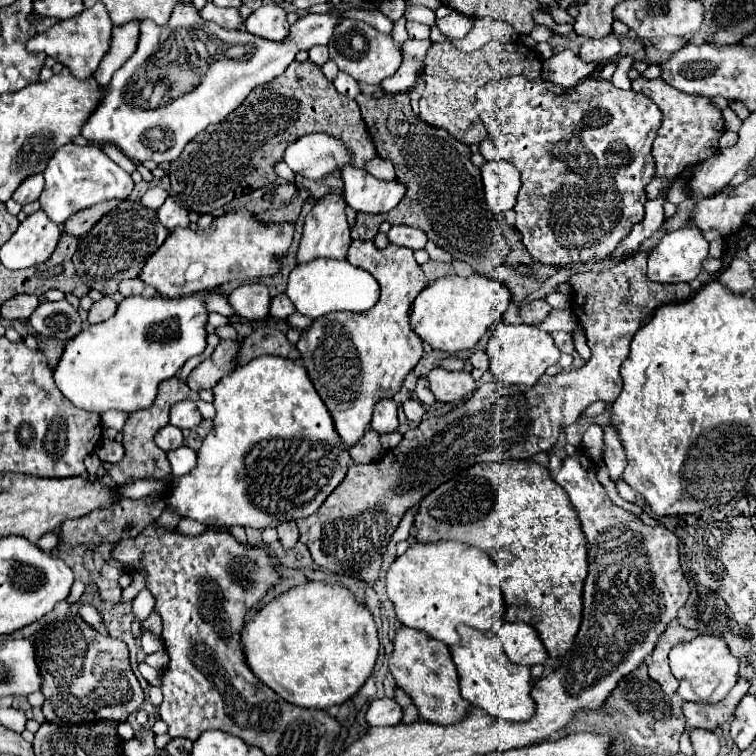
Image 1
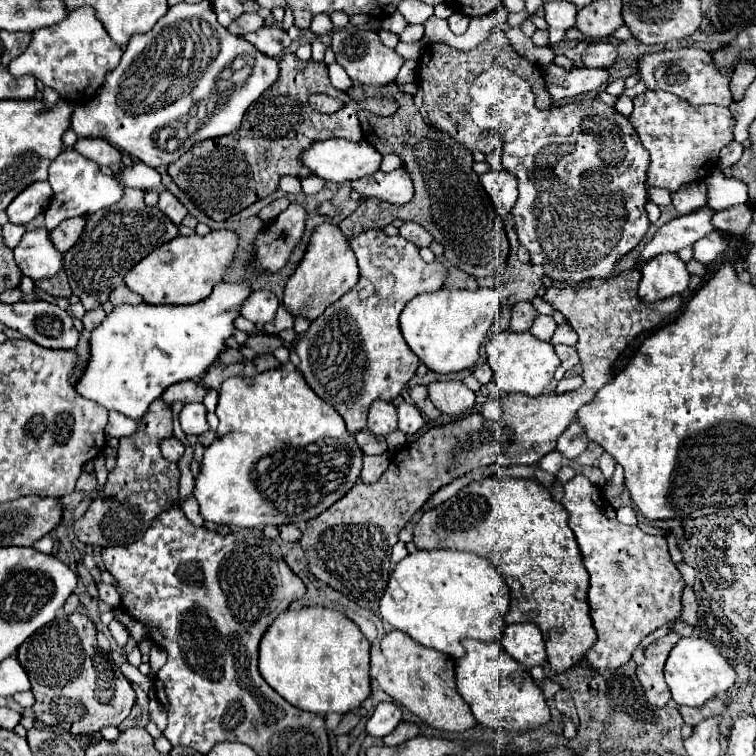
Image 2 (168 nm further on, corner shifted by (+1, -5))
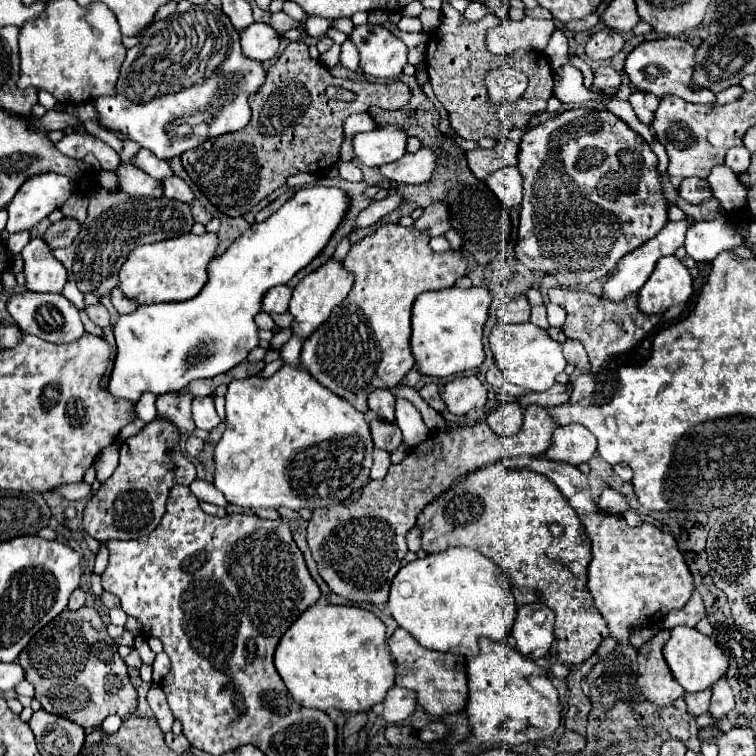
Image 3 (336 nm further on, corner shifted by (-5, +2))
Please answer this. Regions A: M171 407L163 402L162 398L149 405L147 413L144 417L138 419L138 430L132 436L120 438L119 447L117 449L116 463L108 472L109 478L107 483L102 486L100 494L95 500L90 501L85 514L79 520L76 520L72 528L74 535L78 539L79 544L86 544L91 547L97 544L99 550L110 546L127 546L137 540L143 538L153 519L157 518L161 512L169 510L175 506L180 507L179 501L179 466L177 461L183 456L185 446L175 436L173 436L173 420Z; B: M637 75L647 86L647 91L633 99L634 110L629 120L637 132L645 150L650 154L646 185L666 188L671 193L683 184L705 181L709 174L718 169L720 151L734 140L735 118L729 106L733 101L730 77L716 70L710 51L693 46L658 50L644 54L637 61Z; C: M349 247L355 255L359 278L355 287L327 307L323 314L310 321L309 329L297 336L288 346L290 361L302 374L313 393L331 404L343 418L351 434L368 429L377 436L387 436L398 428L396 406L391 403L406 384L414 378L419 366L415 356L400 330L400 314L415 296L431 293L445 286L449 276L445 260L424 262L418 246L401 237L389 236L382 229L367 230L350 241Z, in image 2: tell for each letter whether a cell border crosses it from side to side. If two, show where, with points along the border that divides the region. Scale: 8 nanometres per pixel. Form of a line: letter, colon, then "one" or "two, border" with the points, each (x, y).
A: two, border (172, 436), (166, 437), (159, 444), (159, 449), (166, 459), (176, 462)
B: two, border (647, 89), (669, 91), (692, 105), (713, 103), (728, 107)
C: two, border (390, 402), (376, 399), (368, 407), (368, 428)

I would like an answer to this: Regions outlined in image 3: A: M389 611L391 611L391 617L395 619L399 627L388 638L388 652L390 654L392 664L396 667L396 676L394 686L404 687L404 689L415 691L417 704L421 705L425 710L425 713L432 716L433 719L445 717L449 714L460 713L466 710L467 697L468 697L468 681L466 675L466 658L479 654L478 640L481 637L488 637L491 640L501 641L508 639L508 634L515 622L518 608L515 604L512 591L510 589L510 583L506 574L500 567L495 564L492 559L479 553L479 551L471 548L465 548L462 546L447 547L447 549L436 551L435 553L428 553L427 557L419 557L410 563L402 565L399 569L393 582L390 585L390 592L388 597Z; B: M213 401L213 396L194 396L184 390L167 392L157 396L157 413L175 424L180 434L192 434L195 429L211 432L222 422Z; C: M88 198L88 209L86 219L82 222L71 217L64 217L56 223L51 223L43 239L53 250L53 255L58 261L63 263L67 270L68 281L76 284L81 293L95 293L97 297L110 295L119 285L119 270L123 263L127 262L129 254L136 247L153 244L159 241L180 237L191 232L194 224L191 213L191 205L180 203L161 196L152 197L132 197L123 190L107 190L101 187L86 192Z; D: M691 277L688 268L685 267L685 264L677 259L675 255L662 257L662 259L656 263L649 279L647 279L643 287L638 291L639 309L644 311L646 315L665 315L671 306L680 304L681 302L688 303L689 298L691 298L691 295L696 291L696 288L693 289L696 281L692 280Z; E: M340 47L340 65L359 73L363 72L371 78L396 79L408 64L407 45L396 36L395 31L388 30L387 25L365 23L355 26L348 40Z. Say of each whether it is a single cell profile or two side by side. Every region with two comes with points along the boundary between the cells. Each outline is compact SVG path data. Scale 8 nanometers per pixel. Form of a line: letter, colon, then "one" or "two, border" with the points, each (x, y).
A: two, border (399, 627), (404, 628), (427, 648), (457, 653), (465, 658)
B: two, border (194, 396), (191, 402), (191, 418), (197, 428)
C: two, border (82, 222), (79, 232), (72, 241), (66, 246), (58, 247), (54, 250)
D: one
E: two, border (348, 39), (357, 52), (359, 70)

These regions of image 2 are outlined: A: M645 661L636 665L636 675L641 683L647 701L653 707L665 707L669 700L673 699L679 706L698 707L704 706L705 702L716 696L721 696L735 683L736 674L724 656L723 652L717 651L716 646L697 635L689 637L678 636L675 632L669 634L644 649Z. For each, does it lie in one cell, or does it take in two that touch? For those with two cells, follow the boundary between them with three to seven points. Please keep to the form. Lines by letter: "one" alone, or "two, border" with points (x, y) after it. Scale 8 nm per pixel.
A: two, border (681, 637), (668, 652), (663, 667), (664, 681), (672, 698)

